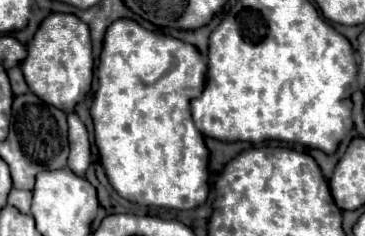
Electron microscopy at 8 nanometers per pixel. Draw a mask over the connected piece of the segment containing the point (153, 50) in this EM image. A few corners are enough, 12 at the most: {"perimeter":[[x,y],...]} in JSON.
{"perimeter":[[107,28],[91,118],[121,198],[205,202],[201,52]]}

